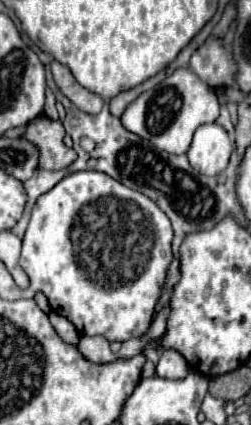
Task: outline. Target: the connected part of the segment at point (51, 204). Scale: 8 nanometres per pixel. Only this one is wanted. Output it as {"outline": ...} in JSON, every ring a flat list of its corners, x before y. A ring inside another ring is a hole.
{"outline":[[94,170,66,176,52,192,36,200,20,254,20,266,30,276,28,298,36,292,44,292,50,308,68,318,82,336,100,334,106,336,108,342,126,342,132,336,142,336,146,328,150,328,170,262,172,224,168,216,142,192],[72,236,76,236,78,248,72,248]]}

